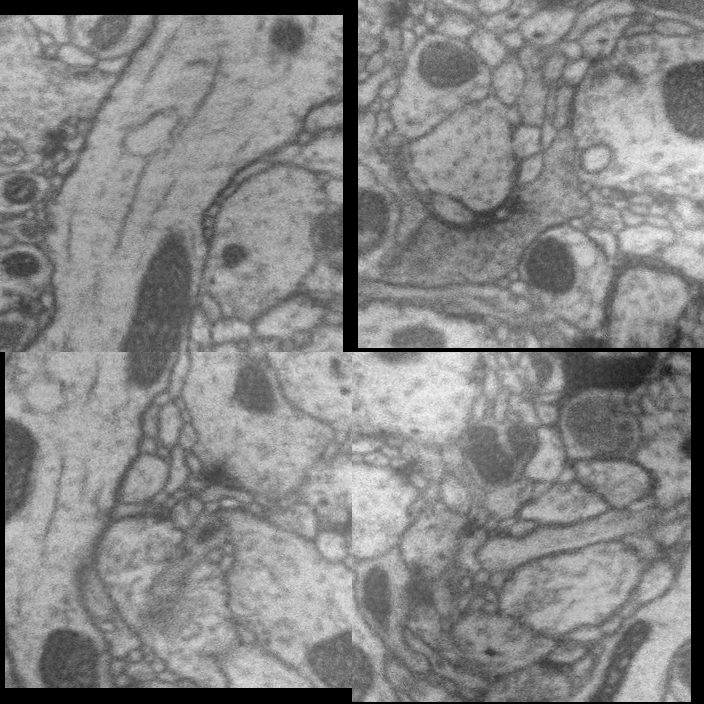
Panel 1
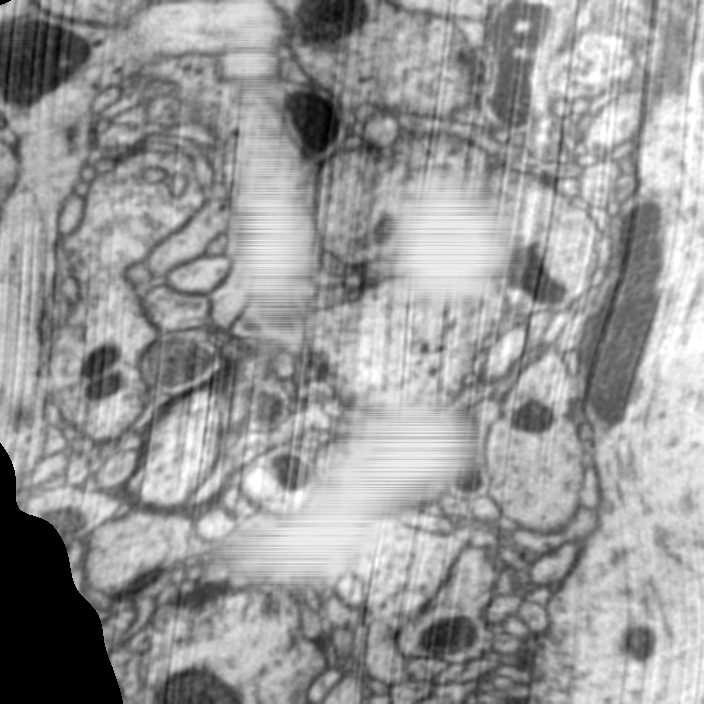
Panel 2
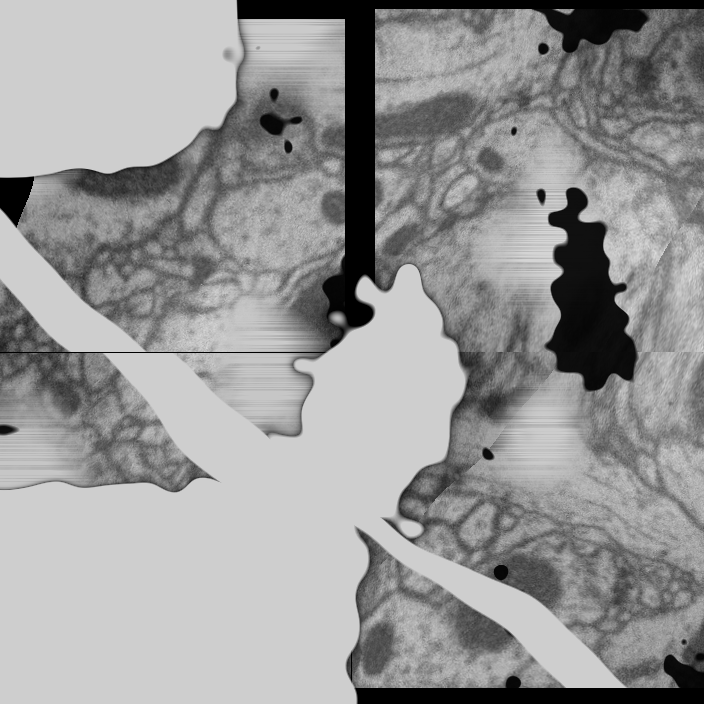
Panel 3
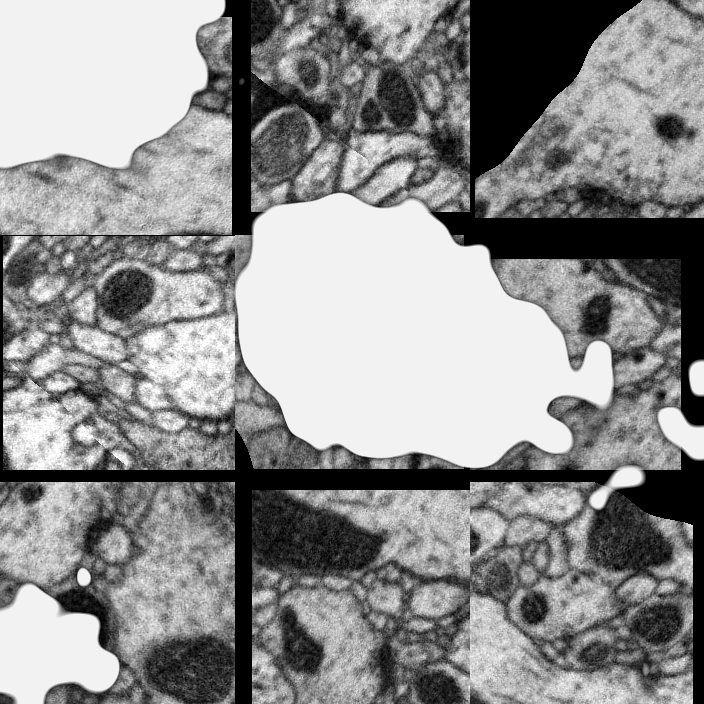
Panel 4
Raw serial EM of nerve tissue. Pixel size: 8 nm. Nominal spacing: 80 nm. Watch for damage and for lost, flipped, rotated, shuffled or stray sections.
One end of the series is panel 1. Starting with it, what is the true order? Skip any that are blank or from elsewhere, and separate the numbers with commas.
1, 4, 2, 3

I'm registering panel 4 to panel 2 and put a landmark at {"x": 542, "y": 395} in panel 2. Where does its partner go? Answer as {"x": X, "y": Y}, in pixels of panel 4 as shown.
{"x": 616, "y": 316}

